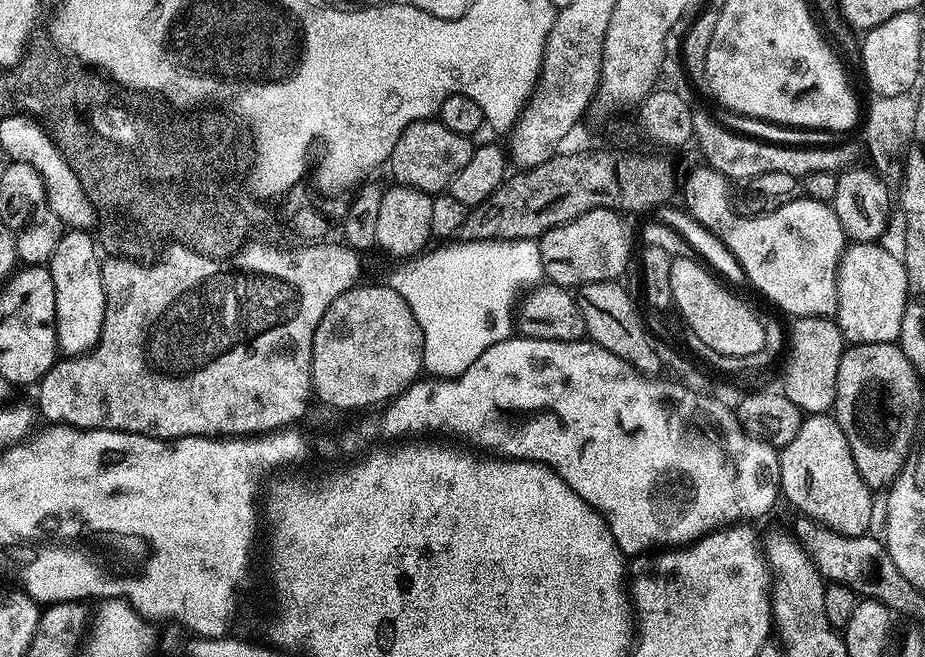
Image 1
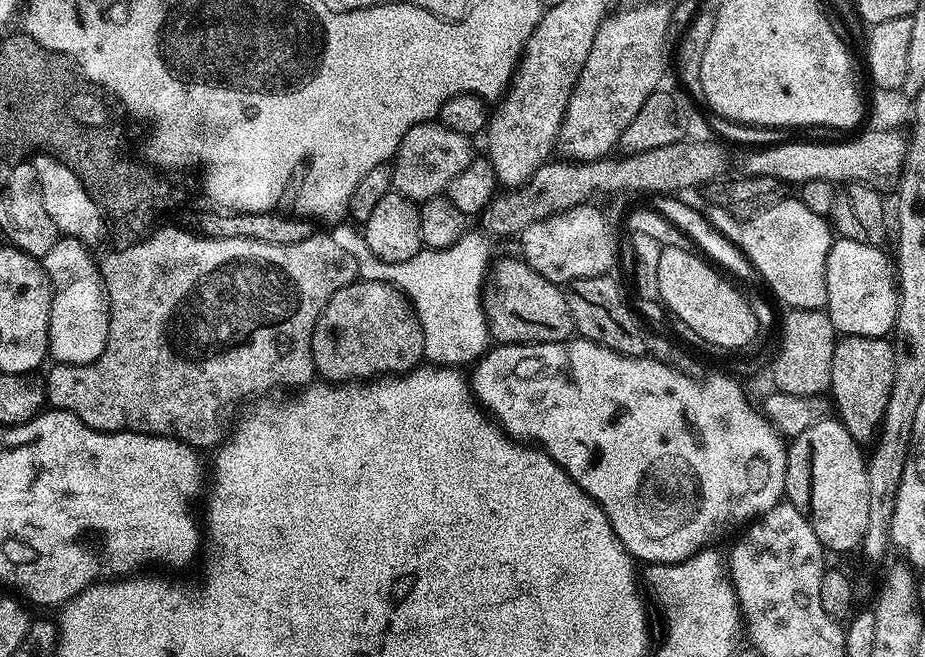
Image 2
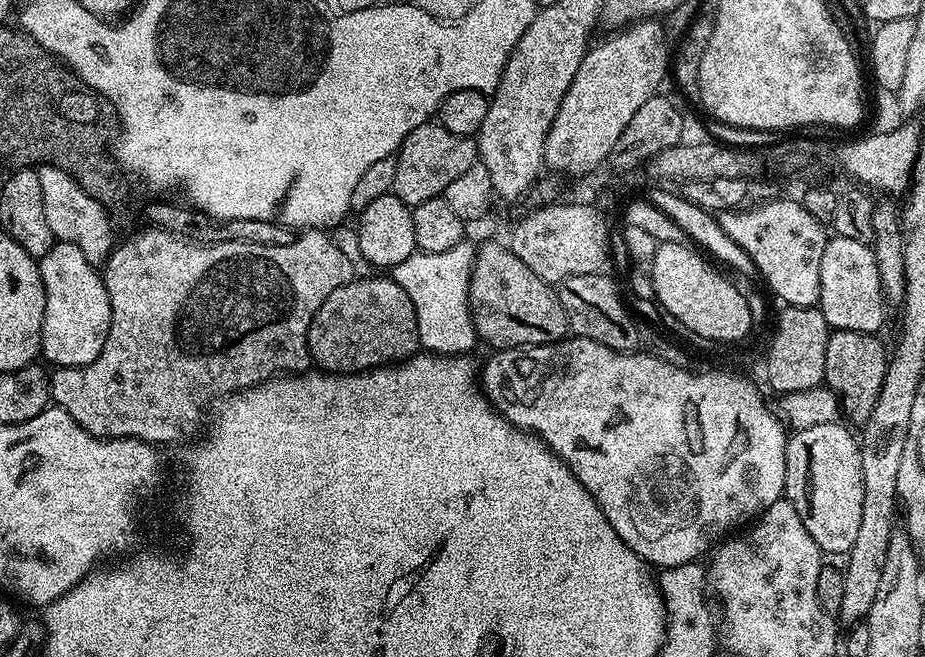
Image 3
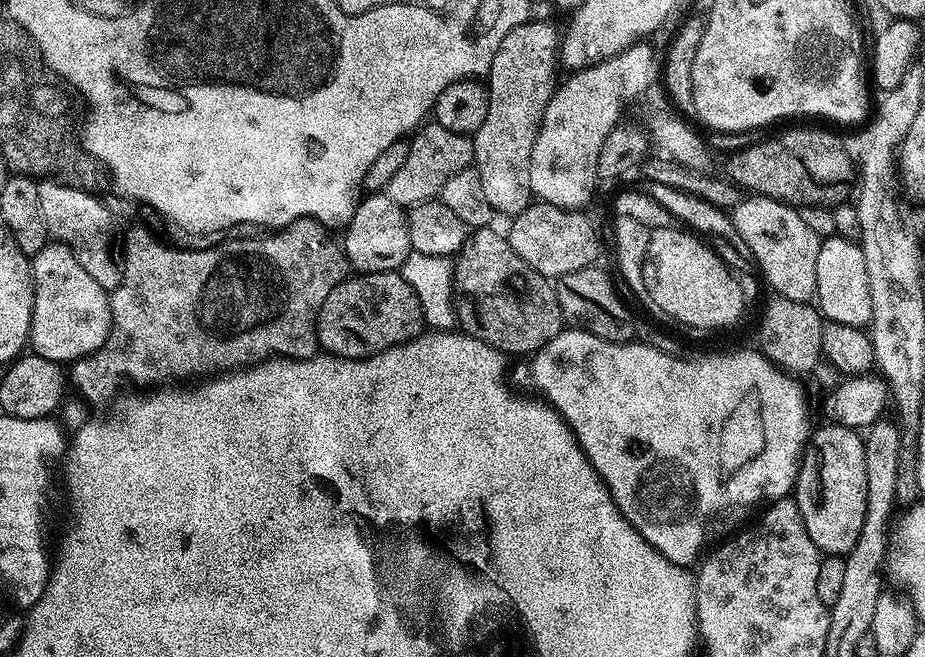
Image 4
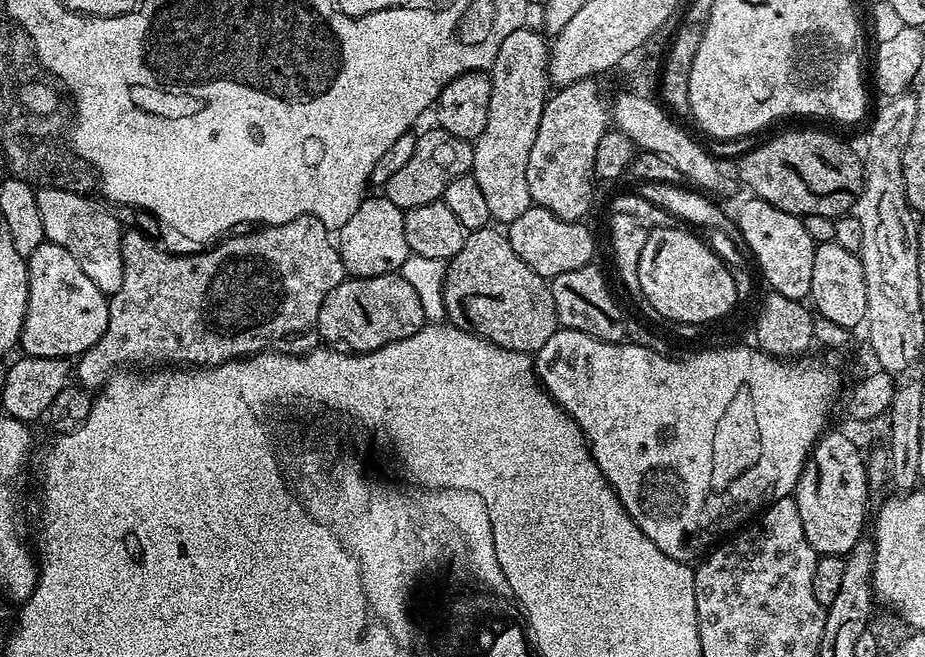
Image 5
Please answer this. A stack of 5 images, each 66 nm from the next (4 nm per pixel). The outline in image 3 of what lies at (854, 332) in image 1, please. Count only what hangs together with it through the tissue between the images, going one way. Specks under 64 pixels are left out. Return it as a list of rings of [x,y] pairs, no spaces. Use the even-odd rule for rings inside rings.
[[[833,235],[822,250],[822,270],[820,271],[820,313],[826,318],[829,329],[858,330],[879,333],[884,324],[884,304],[886,297],[879,277],[878,262],[871,243],[863,244],[854,238]]]

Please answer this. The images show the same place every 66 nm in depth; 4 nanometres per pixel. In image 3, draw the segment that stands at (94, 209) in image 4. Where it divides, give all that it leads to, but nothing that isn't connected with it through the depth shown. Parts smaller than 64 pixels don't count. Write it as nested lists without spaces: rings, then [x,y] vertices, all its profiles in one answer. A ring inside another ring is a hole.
[[[47,162],[39,165],[40,181],[42,182],[42,202],[46,206],[46,222],[50,222],[50,230],[55,234],[57,241],[65,240],[74,246],[78,246],[78,250],[82,250],[82,254],[86,254],[86,262],[100,266],[107,261],[108,255],[111,254],[114,247],[114,239],[112,240],[112,224],[108,220],[104,220],[100,224],[100,244],[96,244],[96,208],[98,209],[98,200],[95,195],[86,190],[82,190],[78,186],[75,176],[66,174],[61,168],[56,168]]]

